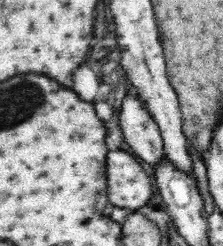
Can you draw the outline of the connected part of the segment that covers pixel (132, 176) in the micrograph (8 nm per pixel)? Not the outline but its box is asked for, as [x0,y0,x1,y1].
[107,150,151,211]

